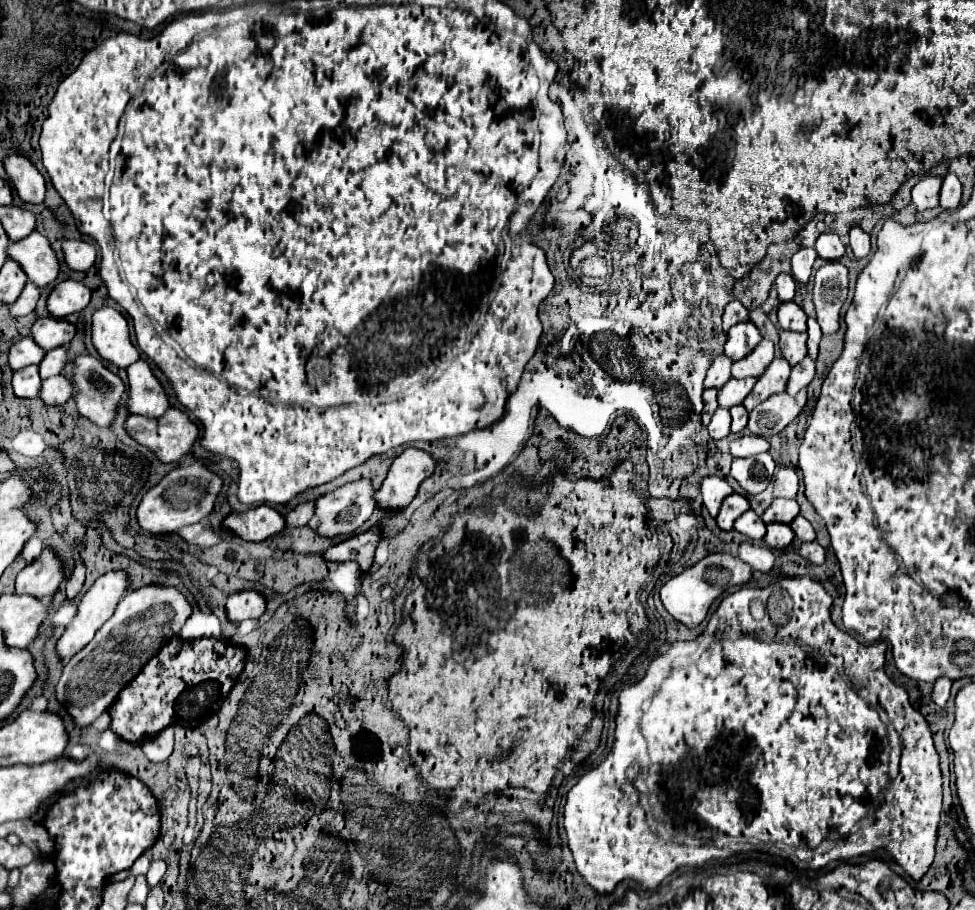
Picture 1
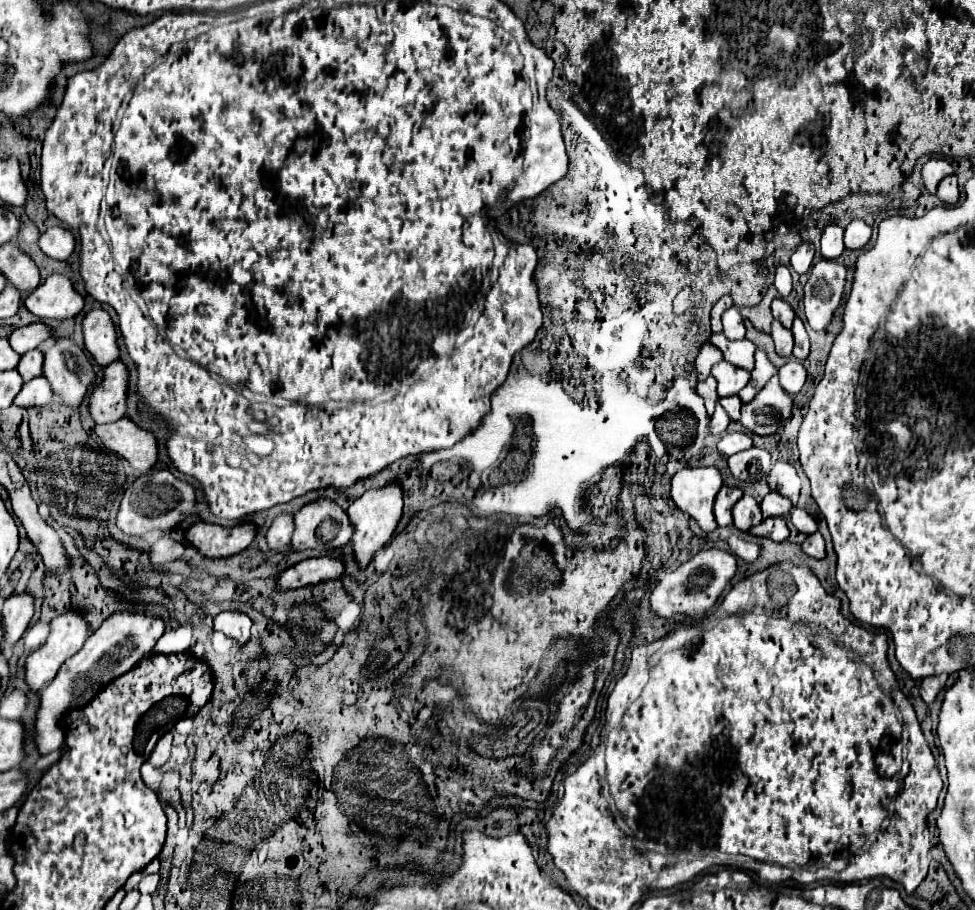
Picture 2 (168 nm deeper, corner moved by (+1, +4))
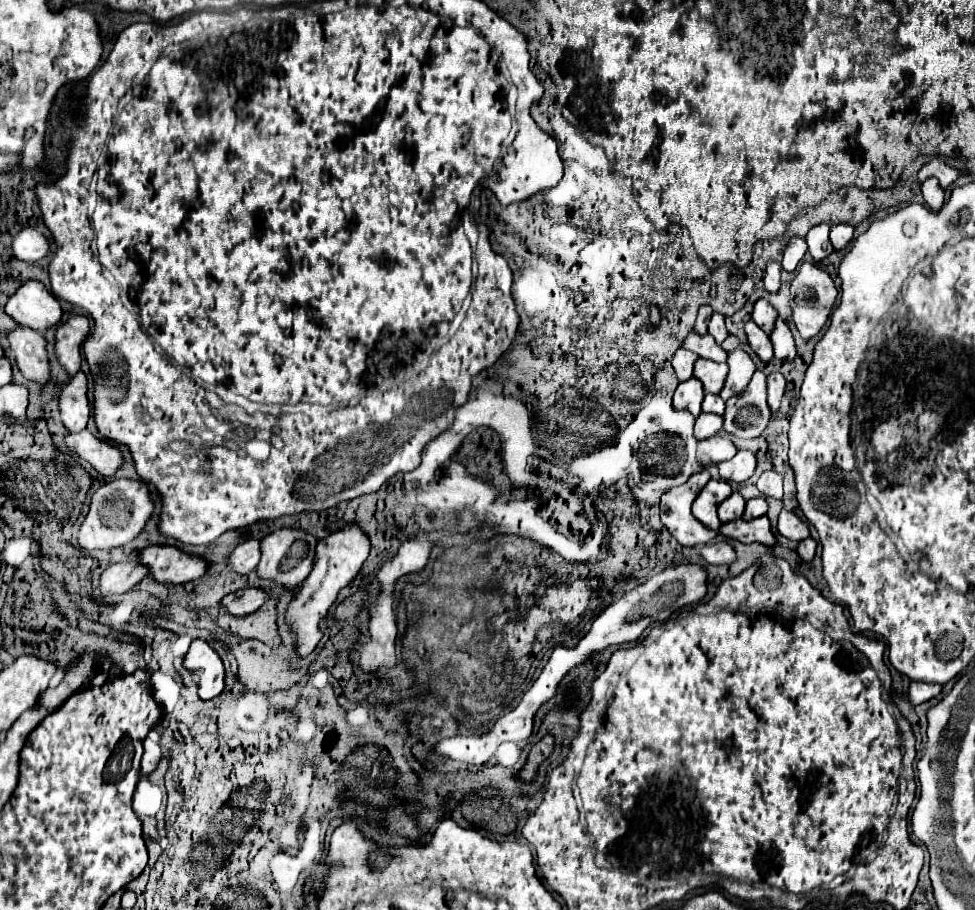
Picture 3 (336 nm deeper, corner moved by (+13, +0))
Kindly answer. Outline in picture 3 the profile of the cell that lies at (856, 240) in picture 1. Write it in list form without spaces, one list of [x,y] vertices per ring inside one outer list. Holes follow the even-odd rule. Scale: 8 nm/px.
[[[839,223],[839,225],[831,227],[831,243],[833,243],[835,251],[839,251],[839,249],[843,249],[845,245],[851,243],[851,239],[853,239],[853,229],[855,229],[855,227],[849,225],[849,223]]]

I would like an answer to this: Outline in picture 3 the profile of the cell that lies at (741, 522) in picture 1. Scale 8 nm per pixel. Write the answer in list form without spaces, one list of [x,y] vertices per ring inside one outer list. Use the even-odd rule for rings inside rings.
[[[733,491],[721,505],[719,505],[719,519],[723,523],[731,521],[731,519],[739,519],[743,515],[743,509],[745,509],[745,499],[741,493]]]

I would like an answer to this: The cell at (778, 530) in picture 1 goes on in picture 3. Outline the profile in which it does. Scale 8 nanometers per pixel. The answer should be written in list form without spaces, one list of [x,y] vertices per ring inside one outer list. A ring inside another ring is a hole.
[[[765,515],[751,519],[751,521],[735,519],[735,521],[723,523],[719,527],[719,533],[729,537],[729,539],[737,539],[741,543],[763,543],[763,545],[769,545],[769,547],[777,543],[777,539],[771,531],[769,519]]]

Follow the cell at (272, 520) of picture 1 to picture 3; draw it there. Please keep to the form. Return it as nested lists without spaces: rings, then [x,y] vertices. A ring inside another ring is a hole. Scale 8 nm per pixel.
[[[151,545],[139,551],[139,563],[147,567],[147,575],[161,585],[181,585],[199,579],[207,561],[203,557],[185,555],[175,547]]]

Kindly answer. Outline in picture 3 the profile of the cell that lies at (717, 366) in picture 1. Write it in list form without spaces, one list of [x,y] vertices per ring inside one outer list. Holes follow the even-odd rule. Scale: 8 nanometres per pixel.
[[[683,347],[675,351],[675,355],[673,355],[673,359],[671,359],[671,365],[673,365],[679,381],[691,379],[695,359],[697,359],[697,355],[691,355],[691,351],[687,351],[687,349],[683,349]]]

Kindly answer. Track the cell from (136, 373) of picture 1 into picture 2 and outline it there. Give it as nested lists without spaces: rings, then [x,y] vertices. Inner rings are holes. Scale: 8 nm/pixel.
[[[115,361],[105,367],[103,381],[95,387],[89,399],[91,415],[97,423],[111,423],[125,417],[129,395],[129,367]]]

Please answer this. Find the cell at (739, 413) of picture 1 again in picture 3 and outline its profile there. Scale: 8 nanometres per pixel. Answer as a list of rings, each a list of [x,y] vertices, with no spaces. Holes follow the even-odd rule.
[[[707,393],[703,399],[703,411],[705,413],[715,413],[715,415],[723,415],[725,411],[725,401],[719,395],[711,395]]]

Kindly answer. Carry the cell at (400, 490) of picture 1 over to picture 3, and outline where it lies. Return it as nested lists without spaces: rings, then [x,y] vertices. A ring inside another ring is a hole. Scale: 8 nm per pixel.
[[[355,525],[345,527],[343,531],[337,531],[317,543],[313,569],[311,569],[309,577],[303,581],[301,589],[295,593],[295,597],[289,603],[287,613],[285,613],[287,631],[295,635],[295,657],[297,659],[305,659],[309,653],[315,651],[315,647],[323,639],[323,631],[321,631],[319,623],[323,619],[327,619],[329,607],[337,599],[337,593],[353,581],[353,577],[359,573],[363,561],[367,559],[367,555],[369,555],[369,539]]]

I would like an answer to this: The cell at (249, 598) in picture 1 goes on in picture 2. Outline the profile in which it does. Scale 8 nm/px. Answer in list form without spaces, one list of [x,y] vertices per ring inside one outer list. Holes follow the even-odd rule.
[[[223,611],[213,619],[215,631],[223,631],[225,635],[235,637],[235,641],[239,643],[245,643],[251,637],[251,625],[251,617],[243,611]]]

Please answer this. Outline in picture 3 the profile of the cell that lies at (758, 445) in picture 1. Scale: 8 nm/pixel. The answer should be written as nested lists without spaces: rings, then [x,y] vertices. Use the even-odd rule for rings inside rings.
[[[713,435],[709,439],[699,441],[699,449],[697,449],[697,459],[701,461],[701,465],[717,465],[721,461],[731,459],[737,453],[735,445],[721,435]]]

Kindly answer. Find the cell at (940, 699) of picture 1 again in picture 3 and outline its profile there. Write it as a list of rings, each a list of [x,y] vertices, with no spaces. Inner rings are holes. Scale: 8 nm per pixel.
[[[913,681],[909,687],[909,701],[911,705],[919,705],[925,703],[933,697],[937,697],[941,693],[941,685],[939,683],[929,683],[929,681]]]

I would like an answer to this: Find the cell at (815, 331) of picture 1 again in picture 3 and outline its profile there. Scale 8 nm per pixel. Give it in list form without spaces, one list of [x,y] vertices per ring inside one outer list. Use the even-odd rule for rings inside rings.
[[[777,319],[775,329],[769,335],[769,339],[773,343],[775,359],[779,359],[779,361],[793,361],[795,359],[795,355],[797,355],[795,341],[793,341],[793,335],[791,335],[791,331],[783,319]]]

